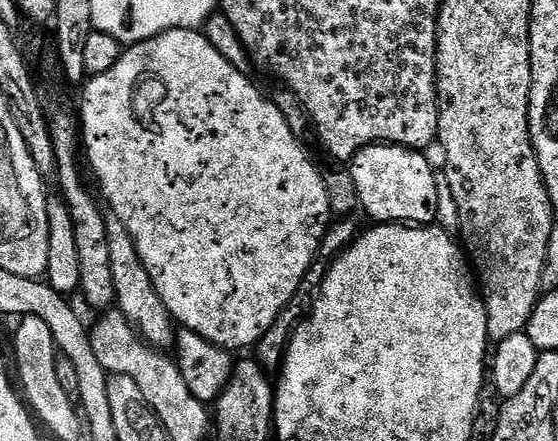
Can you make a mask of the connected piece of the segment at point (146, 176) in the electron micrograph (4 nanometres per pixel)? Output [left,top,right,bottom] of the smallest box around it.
[79,27,331,349]

